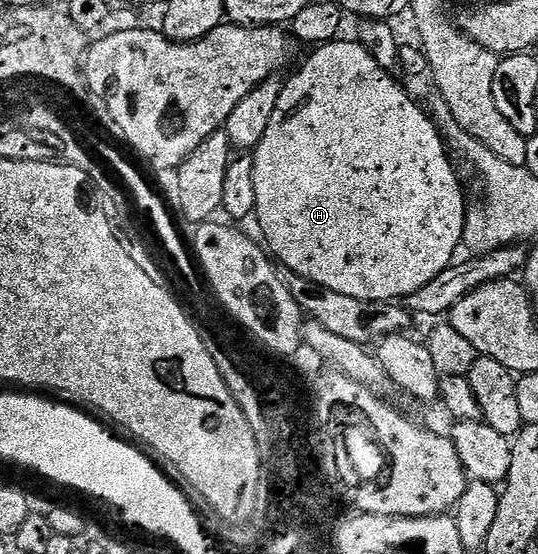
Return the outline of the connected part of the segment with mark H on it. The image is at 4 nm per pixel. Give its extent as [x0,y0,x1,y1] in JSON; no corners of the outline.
[252,41,467,303]

